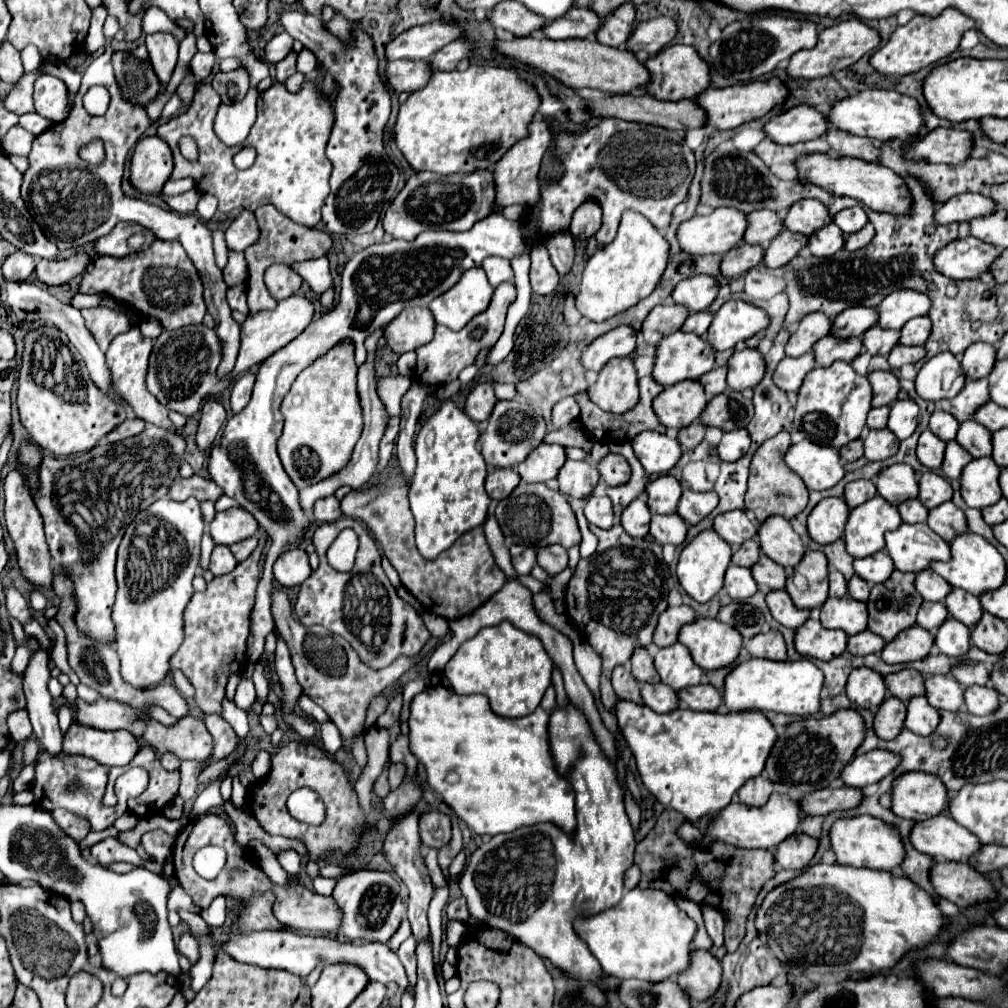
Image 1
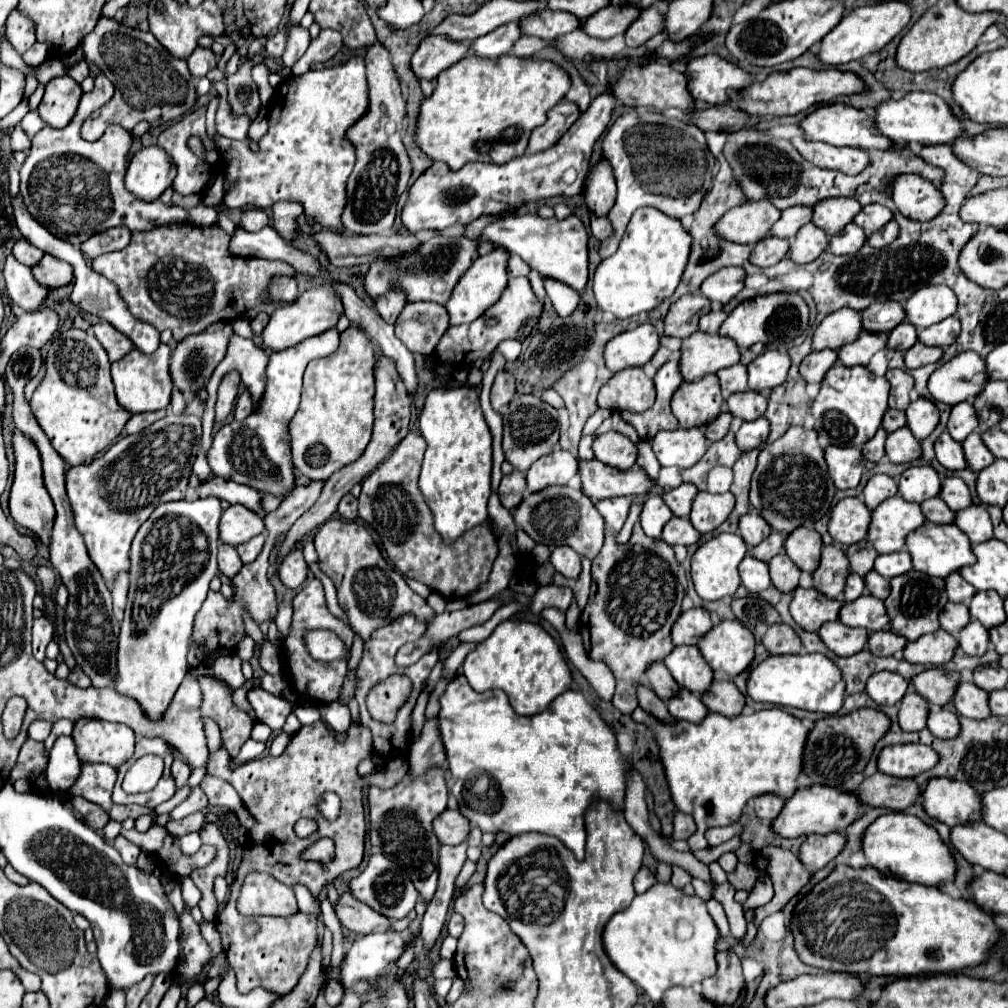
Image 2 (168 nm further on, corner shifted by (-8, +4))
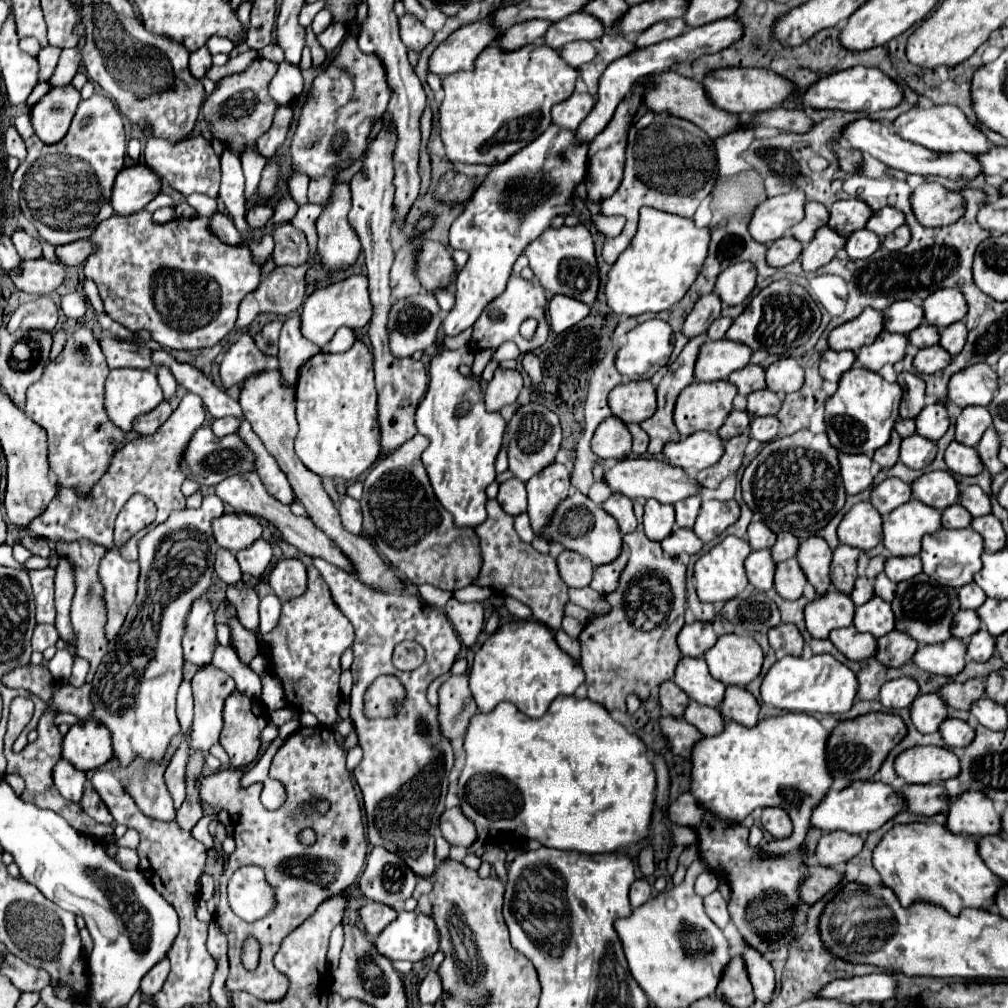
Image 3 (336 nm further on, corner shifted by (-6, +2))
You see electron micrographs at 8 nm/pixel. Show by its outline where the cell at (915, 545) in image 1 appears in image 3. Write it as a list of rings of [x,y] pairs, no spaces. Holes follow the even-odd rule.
[[[962,529],[962,531],[938,531],[934,535],[926,535],[922,539],[922,563],[924,563],[924,573],[936,579],[938,583],[946,583],[948,587],[964,587],[974,581],[974,575],[982,569],[982,555],[984,551],[984,539],[978,535],[974,529]]]

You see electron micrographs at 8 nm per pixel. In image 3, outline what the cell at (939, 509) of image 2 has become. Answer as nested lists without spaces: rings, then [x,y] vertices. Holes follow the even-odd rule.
[[[952,505],[944,509],[942,515],[942,525],[944,529],[966,529],[972,523],[972,515],[962,507],[962,505]]]

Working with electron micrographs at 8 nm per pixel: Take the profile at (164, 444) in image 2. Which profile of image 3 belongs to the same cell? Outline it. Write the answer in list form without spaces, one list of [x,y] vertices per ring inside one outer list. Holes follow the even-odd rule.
[[[186,391],[178,409],[168,417],[168,421],[154,435],[132,439],[122,449],[116,451],[110,471],[102,477],[102,481],[98,481],[94,485],[90,499],[78,499],[78,495],[74,495],[74,491],[60,489],[58,495],[46,507],[46,511],[26,525],[26,531],[53,543],[58,541],[70,543],[70,541],[78,541],[78,539],[88,539],[88,541],[98,543],[108,549],[110,545],[114,547],[112,531],[114,531],[116,515],[120,513],[124,503],[134,493],[144,493],[146,497],[150,497],[156,503],[158,517],[154,523],[136,533],[128,541],[128,545],[122,549],[122,555],[126,559],[136,561],[139,540],[156,525],[164,523],[172,511],[186,509],[186,497],[180,491],[180,485],[184,479],[182,479],[182,475],[178,475],[178,455],[182,455],[182,447],[186,447],[186,441],[190,441],[190,435],[198,427],[202,427],[204,415],[206,415],[206,411],[202,405],[202,397]]]

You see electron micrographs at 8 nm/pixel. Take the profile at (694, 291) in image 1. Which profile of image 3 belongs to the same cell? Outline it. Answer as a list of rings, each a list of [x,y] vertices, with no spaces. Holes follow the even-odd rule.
[[[742,261],[722,271],[714,291],[720,295],[724,303],[738,305],[752,293],[754,287],[756,287],[756,267],[750,261]]]

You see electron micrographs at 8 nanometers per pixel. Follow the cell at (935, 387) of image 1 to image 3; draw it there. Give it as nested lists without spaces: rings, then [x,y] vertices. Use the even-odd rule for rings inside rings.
[[[976,363],[958,375],[952,375],[948,383],[948,399],[960,407],[982,405],[988,407],[998,391],[998,375],[986,363]]]

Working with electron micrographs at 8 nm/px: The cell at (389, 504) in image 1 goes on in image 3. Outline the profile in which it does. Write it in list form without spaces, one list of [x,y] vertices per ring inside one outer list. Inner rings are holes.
[[[416,433],[370,469],[360,499],[364,531],[374,539],[380,555],[390,561],[392,567],[402,571],[410,583],[430,583],[454,593],[470,585],[480,571],[480,545],[474,529],[456,527],[454,517],[436,499],[420,459],[428,443],[428,437]]]

